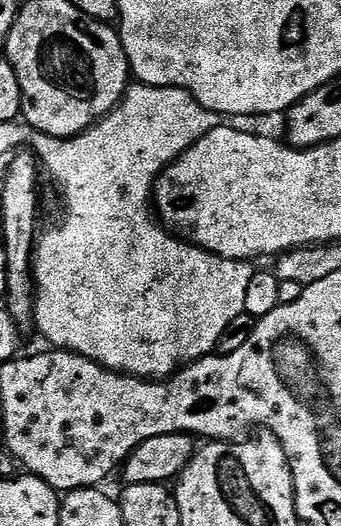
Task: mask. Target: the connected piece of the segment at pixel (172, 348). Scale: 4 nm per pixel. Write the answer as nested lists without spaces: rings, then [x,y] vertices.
[[[135,83],[128,88],[127,93],[120,101],[117,108],[112,113],[108,113],[106,117],[103,117],[98,124],[91,126],[84,133],[79,133],[76,137],[61,138],[61,137],[45,137],[40,136],[38,138],[40,149],[37,149],[37,156],[41,162],[42,168],[52,177],[53,180],[59,184],[59,193],[63,196],[63,218],[60,219],[59,225],[55,225],[47,234],[44,232],[42,236],[38,238],[37,248],[35,256],[33,258],[33,272],[35,274],[35,323],[34,328],[39,329],[39,333],[48,341],[48,346],[64,351],[70,351],[73,353],[79,353],[83,357],[87,357],[90,361],[95,361],[98,365],[103,366],[105,369],[111,370],[112,373],[127,373],[131,377],[142,377],[144,379],[166,379],[171,376],[172,373],[178,373],[180,369],[185,365],[190,365],[192,361],[200,361],[202,357],[210,357],[219,348],[219,340],[221,335],[225,331],[225,327],[229,327],[229,323],[233,323],[233,319],[237,319],[244,313],[245,307],[245,294],[249,287],[249,279],[253,279],[253,275],[257,272],[256,266],[249,261],[230,261],[224,257],[219,257],[216,253],[206,253],[205,250],[199,248],[198,245],[192,245],[190,241],[184,241],[183,238],[175,236],[174,233],[168,231],[157,220],[156,210],[153,208],[153,194],[155,191],[155,182],[158,181],[163,170],[169,168],[171,164],[178,159],[181,154],[185,153],[187,149],[193,147],[199,140],[205,135],[209,135],[209,131],[213,131],[221,123],[220,114],[209,111],[203,108],[201,103],[197,103],[195,96],[189,91],[184,89],[170,89],[169,87],[153,87],[152,85],[144,85],[142,83]]]

